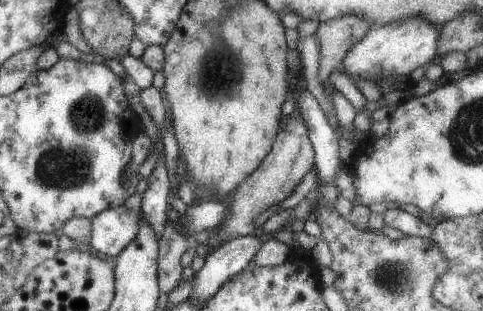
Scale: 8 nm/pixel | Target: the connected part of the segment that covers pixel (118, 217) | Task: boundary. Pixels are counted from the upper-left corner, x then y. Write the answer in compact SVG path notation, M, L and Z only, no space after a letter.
M115 206L98 212L91 220L91 236L89 245L94 254L104 258L116 257L132 238L139 228L140 210Z

